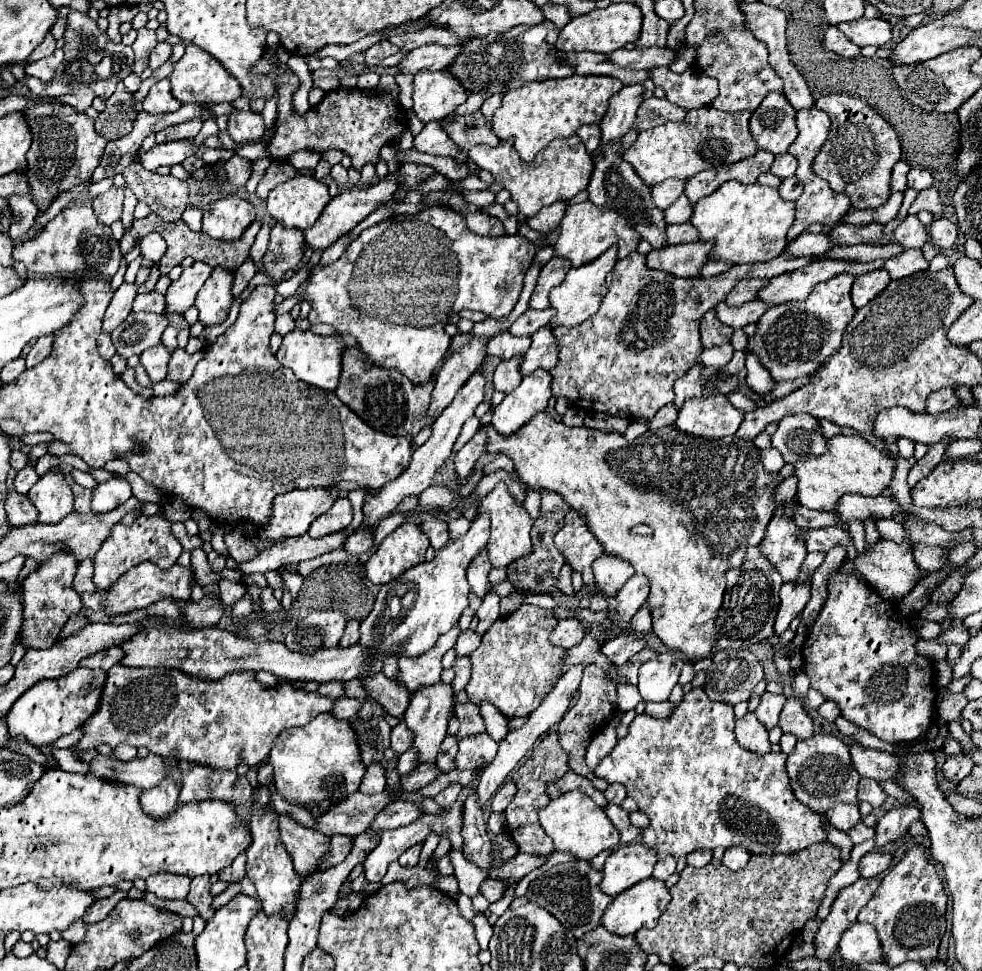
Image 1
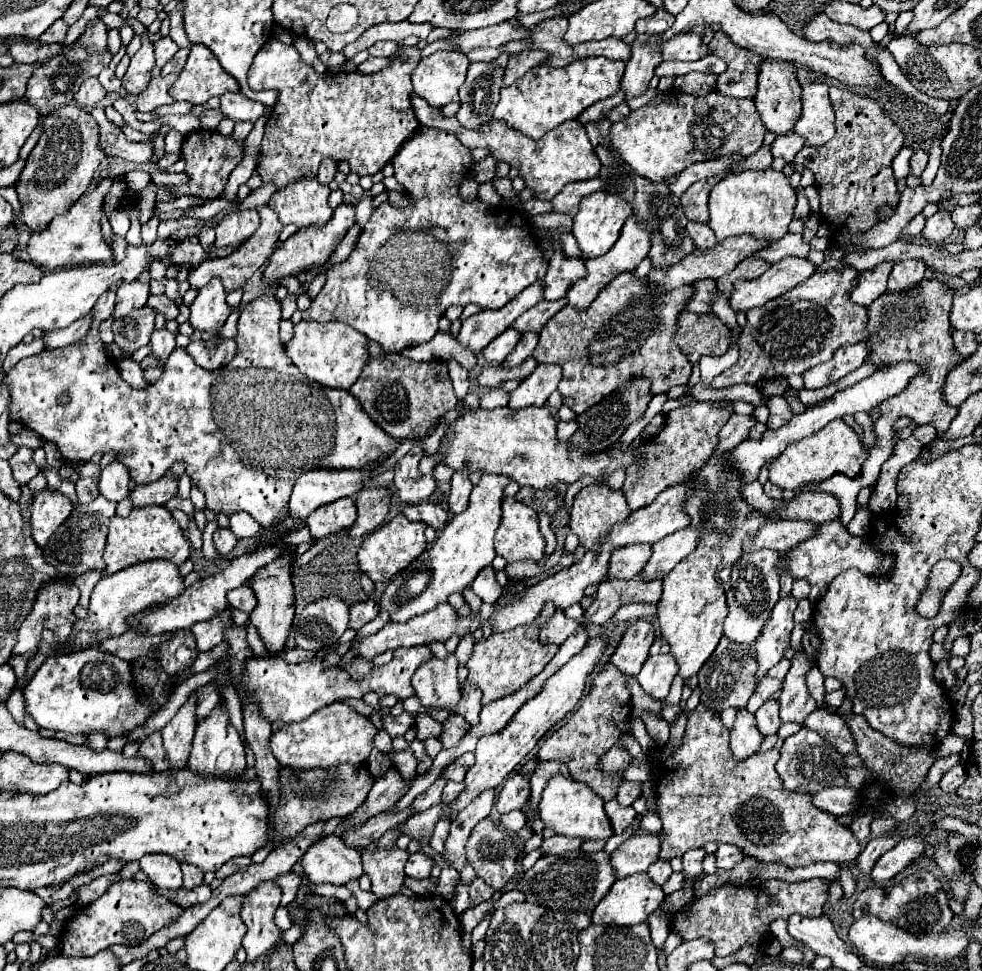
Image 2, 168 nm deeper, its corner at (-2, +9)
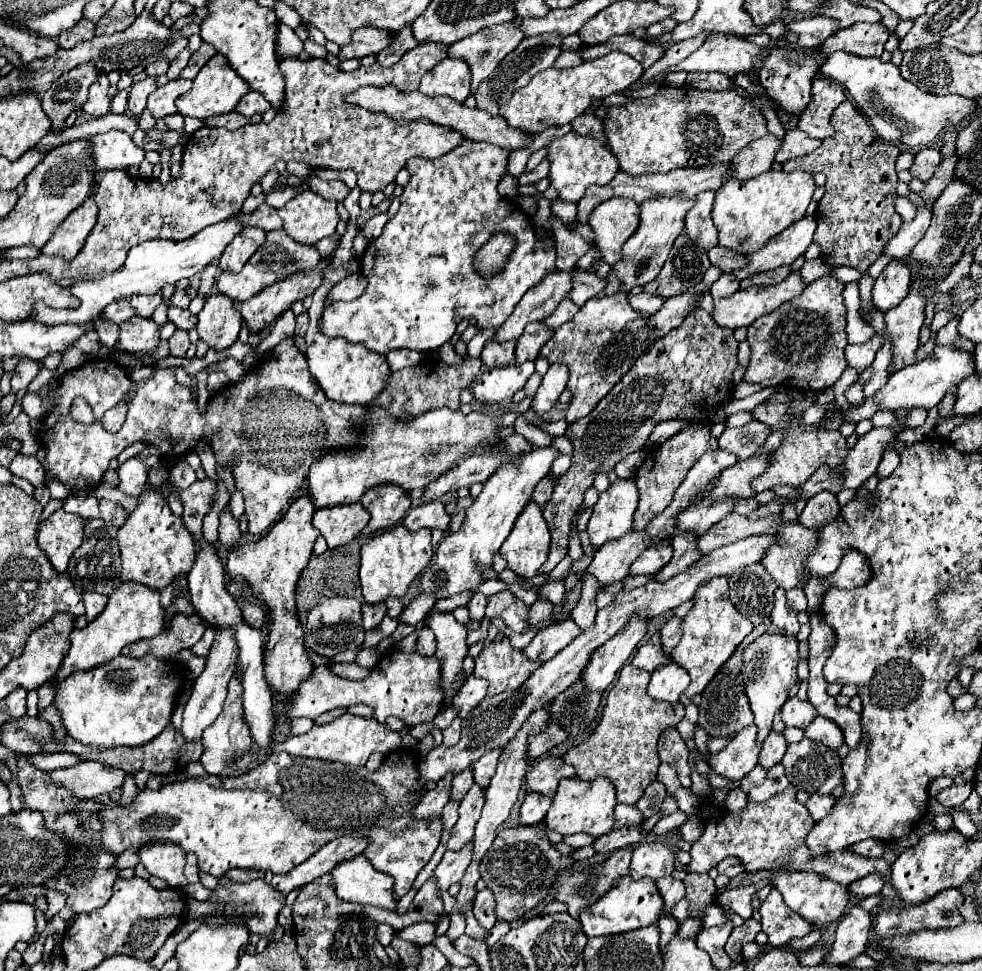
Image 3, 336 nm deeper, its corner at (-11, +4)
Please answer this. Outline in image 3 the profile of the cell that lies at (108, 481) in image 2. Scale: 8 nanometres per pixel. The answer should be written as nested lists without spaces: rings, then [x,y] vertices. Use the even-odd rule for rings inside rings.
[[[130,458],[118,468],[118,490],[122,490],[126,496],[140,496],[142,490],[146,488],[148,480],[148,468],[138,460]]]

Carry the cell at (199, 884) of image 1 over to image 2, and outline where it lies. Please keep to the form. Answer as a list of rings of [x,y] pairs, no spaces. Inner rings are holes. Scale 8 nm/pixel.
[[[181,863],[181,871],[183,871],[183,887],[185,889],[193,889],[197,885],[203,883],[203,871],[189,865],[189,863]]]

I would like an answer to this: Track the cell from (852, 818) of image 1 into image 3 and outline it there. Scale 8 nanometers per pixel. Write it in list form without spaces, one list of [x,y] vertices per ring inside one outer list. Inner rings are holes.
[[[814,794],[814,796],[810,796],[810,800],[806,802],[806,808],[808,808],[810,816],[818,822],[818,820],[822,820],[822,818],[826,818],[826,816],[830,814],[830,810],[832,810],[834,804],[836,804],[836,796],[834,796],[834,794],[826,794],[826,796]]]

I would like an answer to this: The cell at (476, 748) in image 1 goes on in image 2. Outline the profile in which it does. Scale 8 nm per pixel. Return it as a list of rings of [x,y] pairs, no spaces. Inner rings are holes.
[[[451,715],[451,717],[443,723],[443,731],[441,731],[441,735],[439,735],[441,745],[443,745],[445,749],[455,747],[457,741],[465,735],[465,729],[469,729],[469,723],[467,723],[465,719],[461,719],[459,715]]]

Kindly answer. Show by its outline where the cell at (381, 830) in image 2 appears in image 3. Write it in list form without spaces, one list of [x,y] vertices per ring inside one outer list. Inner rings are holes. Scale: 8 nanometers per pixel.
[[[454,774],[444,776],[442,780],[438,780],[438,786],[434,790],[424,790],[424,794],[420,796],[418,804],[412,808],[412,816],[414,820],[432,820],[432,818],[440,818],[442,808],[448,802],[448,790],[450,790],[450,782],[452,782]]]

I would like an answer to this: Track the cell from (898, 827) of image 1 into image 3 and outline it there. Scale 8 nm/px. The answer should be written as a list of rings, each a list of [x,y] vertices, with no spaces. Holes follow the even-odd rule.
[[[868,874],[866,878],[860,878],[858,882],[852,882],[848,886],[848,892],[856,898],[866,898],[866,896],[872,896],[872,894],[880,894],[882,886],[884,886],[882,874]]]

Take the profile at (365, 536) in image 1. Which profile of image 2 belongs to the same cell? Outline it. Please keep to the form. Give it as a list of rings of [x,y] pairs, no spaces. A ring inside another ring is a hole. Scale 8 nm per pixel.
[[[367,487],[357,495],[357,511],[359,517],[349,529],[351,537],[365,537],[375,531],[387,517],[391,503],[391,493],[381,487]]]

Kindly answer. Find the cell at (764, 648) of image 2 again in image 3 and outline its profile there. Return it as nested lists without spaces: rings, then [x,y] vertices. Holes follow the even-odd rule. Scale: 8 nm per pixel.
[[[762,634],[744,650],[744,666],[742,676],[746,680],[746,696],[750,700],[750,708],[754,712],[754,724],[758,726],[758,744],[764,742],[768,732],[772,730],[772,718],[782,708],[788,698],[788,690],[796,684],[796,666],[800,662],[798,640],[794,636],[784,634]]]

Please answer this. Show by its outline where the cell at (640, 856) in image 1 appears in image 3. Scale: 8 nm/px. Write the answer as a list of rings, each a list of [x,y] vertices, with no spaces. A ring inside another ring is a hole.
[[[642,842],[634,848],[630,862],[630,876],[640,880],[644,876],[658,880],[662,876],[670,876],[674,870],[674,852],[660,842]]]

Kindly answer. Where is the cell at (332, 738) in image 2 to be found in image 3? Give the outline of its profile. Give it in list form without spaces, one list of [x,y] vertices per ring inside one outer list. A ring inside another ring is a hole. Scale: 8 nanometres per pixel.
[[[344,714],[322,726],[314,724],[312,730],[302,736],[290,736],[286,742],[274,742],[270,753],[288,752],[292,756],[302,756],[302,758],[318,758],[318,760],[326,760],[326,762],[364,766],[366,760],[370,758],[370,754],[374,754],[374,752],[388,754],[396,748],[400,748],[400,734],[392,732],[386,724],[380,724],[376,718]]]

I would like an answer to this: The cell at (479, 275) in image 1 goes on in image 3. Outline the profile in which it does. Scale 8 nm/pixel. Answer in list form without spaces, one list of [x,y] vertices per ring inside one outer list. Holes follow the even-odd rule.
[[[464,140],[458,148],[450,150],[450,154],[442,154],[438,158],[410,158],[410,162],[406,162],[406,170],[410,172],[410,182],[408,186],[404,186],[404,194],[400,196],[400,210],[398,214],[386,224],[386,234],[382,232],[382,236],[378,236],[378,240],[374,240],[372,244],[368,244],[366,252],[362,254],[362,260],[360,260],[360,270],[364,274],[364,278],[368,280],[368,286],[364,290],[362,296],[358,296],[356,300],[352,302],[332,302],[328,308],[324,308],[322,312],[322,318],[320,318],[320,324],[322,324],[322,334],[326,336],[344,336],[348,338],[350,342],[364,342],[366,348],[370,350],[376,350],[380,354],[386,354],[394,348],[408,348],[408,350],[418,350],[418,352],[428,352],[428,350],[436,350],[440,348],[444,342],[448,342],[454,332],[456,332],[456,326],[462,318],[476,318],[478,322],[478,328],[498,328],[514,310],[514,306],[520,302],[520,298],[530,290],[534,288],[538,282],[542,282],[544,276],[548,276],[550,272],[556,272],[556,252],[554,252],[554,240],[536,240],[536,234],[534,234],[534,224],[532,220],[518,208],[514,206],[510,200],[504,200],[498,192],[496,192],[496,184],[498,180],[502,178],[502,174],[506,174],[506,158],[508,158],[508,150],[504,148],[498,148],[494,144],[486,144],[486,142],[470,142],[470,140]],[[500,232],[510,232],[516,240],[516,246],[514,250],[510,252],[508,256],[508,262],[504,264],[502,272],[490,276],[490,278],[484,278],[476,268],[474,268],[474,256],[476,252],[494,236],[494,234],[500,234]]]

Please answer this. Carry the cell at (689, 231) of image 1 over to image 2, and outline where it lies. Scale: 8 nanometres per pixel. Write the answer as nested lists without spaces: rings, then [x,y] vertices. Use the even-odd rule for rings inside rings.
[[[689,223],[687,225],[687,233],[693,237],[693,241],[695,241],[695,245],[699,247],[699,249],[713,249],[713,247],[717,247],[717,237],[713,235],[713,231],[709,229],[709,225],[701,225],[701,223]]]

